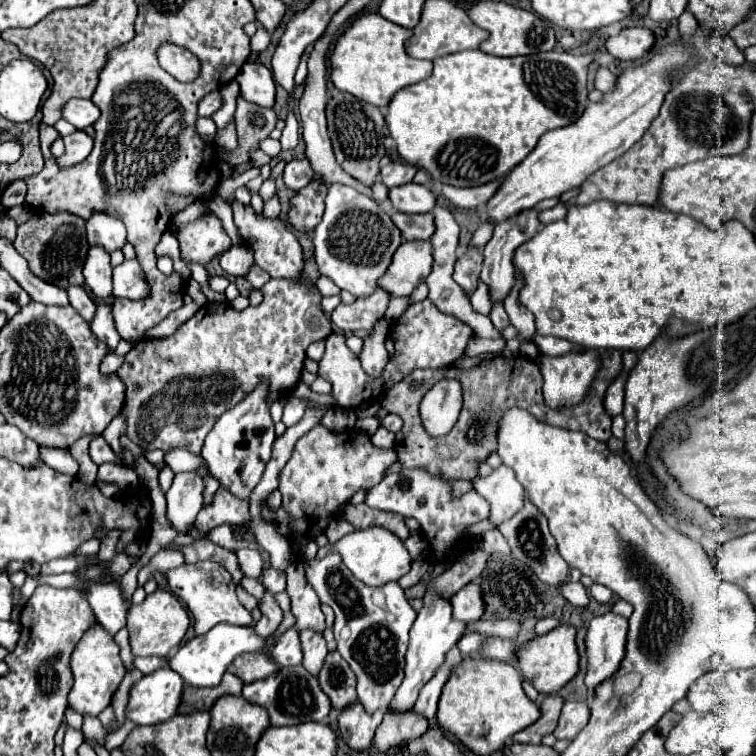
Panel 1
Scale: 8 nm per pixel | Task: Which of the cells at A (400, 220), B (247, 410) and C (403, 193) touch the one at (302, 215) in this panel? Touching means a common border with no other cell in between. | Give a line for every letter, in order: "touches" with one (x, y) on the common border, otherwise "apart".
A: apart
B: apart
C: apart

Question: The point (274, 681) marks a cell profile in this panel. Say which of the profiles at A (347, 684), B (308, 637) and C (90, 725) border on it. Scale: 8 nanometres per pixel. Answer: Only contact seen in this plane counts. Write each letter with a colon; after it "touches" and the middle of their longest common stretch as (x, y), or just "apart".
A: touches (324, 692)
B: touches (308, 671)
C: apart

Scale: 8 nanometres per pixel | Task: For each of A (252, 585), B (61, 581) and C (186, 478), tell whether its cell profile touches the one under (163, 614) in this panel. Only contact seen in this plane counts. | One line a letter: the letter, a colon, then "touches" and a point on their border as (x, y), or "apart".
A: apart
B: touches (127, 615)
C: apart

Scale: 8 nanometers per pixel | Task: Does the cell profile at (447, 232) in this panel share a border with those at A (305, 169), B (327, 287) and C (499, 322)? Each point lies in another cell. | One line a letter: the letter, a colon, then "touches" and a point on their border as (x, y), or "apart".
A: apart
B: apart
C: touches (493, 323)

